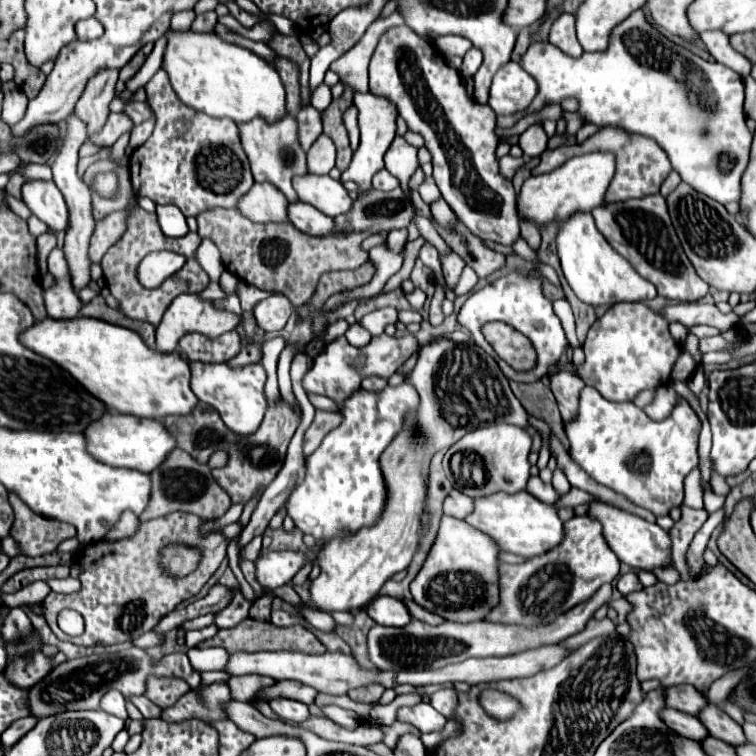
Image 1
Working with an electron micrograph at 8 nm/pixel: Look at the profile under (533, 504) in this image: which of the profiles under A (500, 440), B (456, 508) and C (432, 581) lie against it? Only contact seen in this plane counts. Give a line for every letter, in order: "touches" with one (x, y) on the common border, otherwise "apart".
A: touches (499, 492)
B: touches (471, 512)
C: touches (484, 534)

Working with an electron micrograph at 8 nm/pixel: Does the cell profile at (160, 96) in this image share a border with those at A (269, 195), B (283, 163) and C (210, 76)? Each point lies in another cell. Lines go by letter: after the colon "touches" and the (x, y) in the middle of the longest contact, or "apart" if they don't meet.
A: touches (243, 194)
B: touches (245, 153)
C: touches (192, 107)

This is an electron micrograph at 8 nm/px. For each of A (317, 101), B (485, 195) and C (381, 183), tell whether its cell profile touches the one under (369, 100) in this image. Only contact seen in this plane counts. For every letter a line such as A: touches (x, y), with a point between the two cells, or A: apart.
A: apart
B: touches (385, 99)
C: touches (373, 176)

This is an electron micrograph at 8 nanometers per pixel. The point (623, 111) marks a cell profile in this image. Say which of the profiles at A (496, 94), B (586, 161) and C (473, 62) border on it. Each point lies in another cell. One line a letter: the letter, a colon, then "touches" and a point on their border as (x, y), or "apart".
A: touches (534, 97)
B: apart
C: apart

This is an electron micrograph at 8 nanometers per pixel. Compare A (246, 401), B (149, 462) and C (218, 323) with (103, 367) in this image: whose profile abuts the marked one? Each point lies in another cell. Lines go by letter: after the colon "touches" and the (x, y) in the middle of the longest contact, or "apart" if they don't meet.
A: touches (190, 383)
B: touches (135, 416)
C: touches (164, 351)

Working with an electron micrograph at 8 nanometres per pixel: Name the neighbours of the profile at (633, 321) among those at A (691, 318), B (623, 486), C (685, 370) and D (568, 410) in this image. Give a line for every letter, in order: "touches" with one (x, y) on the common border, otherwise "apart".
A: touches (662, 317)
B: touches (605, 396)
C: touches (674, 363)
D: touches (582, 380)

